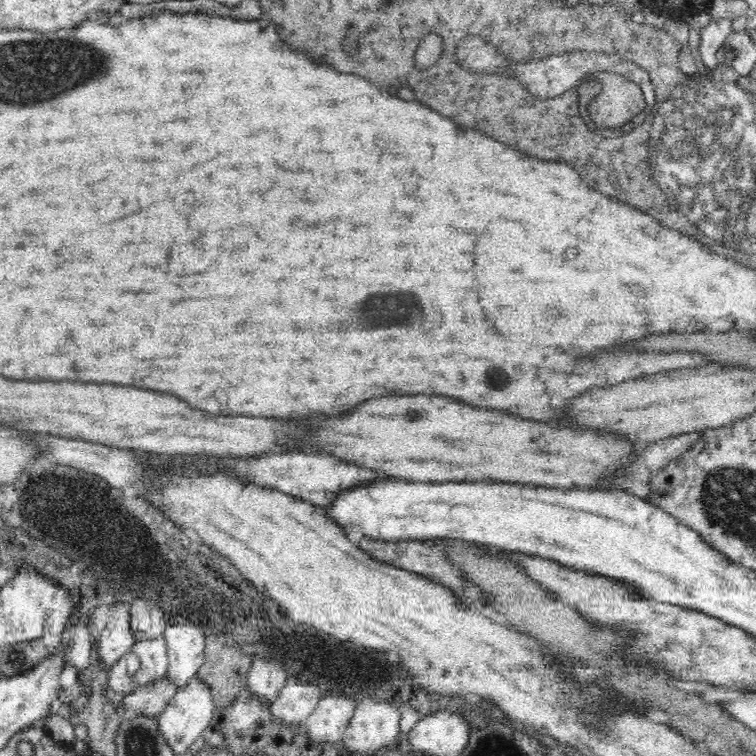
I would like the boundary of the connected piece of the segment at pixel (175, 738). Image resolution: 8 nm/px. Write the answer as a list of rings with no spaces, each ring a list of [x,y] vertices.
[[[194,675],[179,691],[170,699],[168,706],[160,714],[161,728],[168,737],[168,742],[176,754],[181,755],[190,749],[193,742],[210,727],[211,721],[217,709],[212,693],[212,685],[200,677]]]

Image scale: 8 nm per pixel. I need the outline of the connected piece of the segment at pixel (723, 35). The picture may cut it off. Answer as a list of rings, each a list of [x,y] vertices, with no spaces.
[[[726,16],[712,20],[708,26],[700,31],[700,56],[706,68],[714,68],[719,63],[718,50],[724,46],[729,36],[734,34],[733,17]]]

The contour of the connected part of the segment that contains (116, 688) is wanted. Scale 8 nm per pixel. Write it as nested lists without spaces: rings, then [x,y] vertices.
[[[165,636],[136,642],[128,652],[112,663],[107,687],[112,693],[130,695],[141,686],[168,673],[169,645]]]

